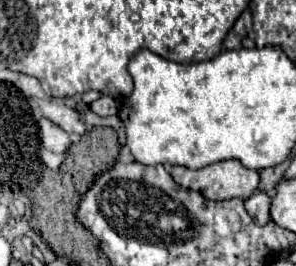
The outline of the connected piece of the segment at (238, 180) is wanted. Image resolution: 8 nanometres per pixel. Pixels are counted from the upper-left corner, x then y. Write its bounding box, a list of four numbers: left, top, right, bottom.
[173,160,259,200]

